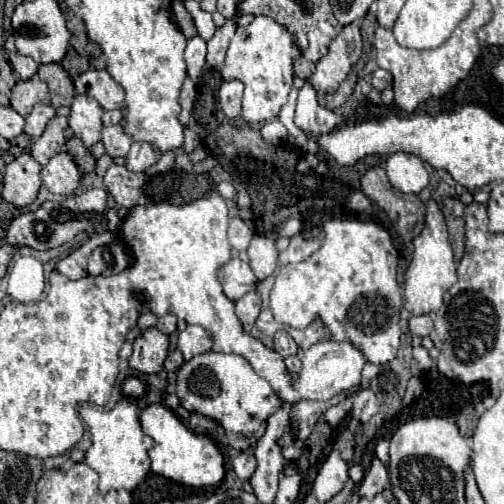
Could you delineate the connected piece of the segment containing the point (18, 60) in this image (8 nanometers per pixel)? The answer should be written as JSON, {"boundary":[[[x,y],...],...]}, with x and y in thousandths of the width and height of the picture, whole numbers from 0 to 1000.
{"boundary":[[[22,105],[18,109],[18,125],[22,125],[22,133],[38,145],[38,153],[50,161],[50,157],[62,157],[69,145],[73,145],[73,137],[77,137],[77,129],[62,117],[62,113],[50,113],[50,109],[42,109],[42,105]]]}

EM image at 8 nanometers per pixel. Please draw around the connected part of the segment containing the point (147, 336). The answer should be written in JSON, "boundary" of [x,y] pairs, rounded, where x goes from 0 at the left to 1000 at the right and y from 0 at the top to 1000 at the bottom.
{"boundary":[[[310,649],[296,651],[264,677],[256,728],[280,740],[315,740],[335,698],[335,669]]]}

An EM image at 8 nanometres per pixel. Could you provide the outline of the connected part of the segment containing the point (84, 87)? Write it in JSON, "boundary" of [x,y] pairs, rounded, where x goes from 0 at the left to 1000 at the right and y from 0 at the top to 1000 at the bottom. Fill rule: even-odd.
{"boundary":[[[173,141],[149,157],[153,185],[177,188],[196,200],[204,216],[244,216],[248,185],[244,173],[212,141]]]}

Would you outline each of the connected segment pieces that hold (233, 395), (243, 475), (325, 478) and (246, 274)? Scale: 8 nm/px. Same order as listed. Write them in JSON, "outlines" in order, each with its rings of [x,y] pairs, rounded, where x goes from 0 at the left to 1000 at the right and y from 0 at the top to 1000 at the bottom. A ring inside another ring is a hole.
{"outlines":[[[[411,696],[363,720],[351,736],[351,788],[371,815],[427,831],[450,855],[478,863],[502,863],[502,855],[510,855],[510,847],[550,815],[550,780],[542,768],[514,748],[478,704],[466,700]]],[[[482,895],[482,899],[474,899],[462,911],[462,931],[466,931],[470,946],[482,950],[482,954],[494,954],[498,950],[506,927],[510,927],[510,911],[506,911],[506,903],[498,895]]],[[[661,895],[649,915],[641,919],[641,927],[633,931],[633,942],[621,958],[621,974],[633,998],[649,998],[657,986],[665,986],[673,974],[681,974],[685,958],[692,954],[688,942],[688,919],[677,911],[677,903],[669,895]]],[[[474,510],[450,518],[435,538],[431,538],[431,554],[442,569],[442,581],[450,585],[450,593],[470,597],[482,585],[498,581],[510,573],[510,550],[502,546],[498,530],[490,522],[482,522]]]]}

